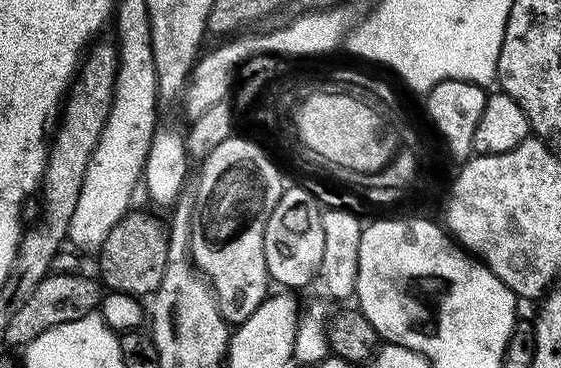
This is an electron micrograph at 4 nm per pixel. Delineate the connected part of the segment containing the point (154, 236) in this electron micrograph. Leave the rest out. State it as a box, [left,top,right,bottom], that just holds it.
[100,210,169,298]

